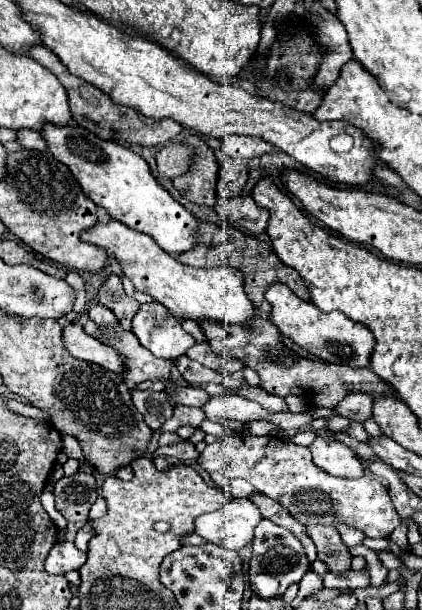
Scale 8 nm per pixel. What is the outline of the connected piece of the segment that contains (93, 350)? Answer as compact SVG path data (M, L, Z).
M78 323L64 327L64 345L70 351L70 355L74 355L76 359L96 363L118 375L122 375L122 371L126 371L126 363L120 357L120 353L114 351L112 347L96 341L94 337L86 335Z

